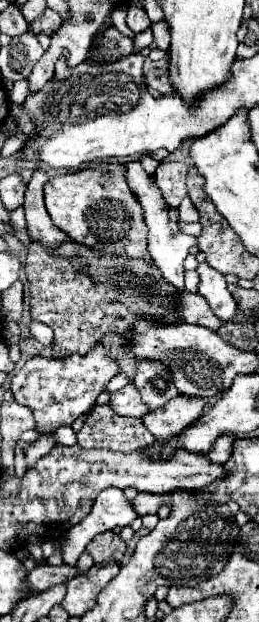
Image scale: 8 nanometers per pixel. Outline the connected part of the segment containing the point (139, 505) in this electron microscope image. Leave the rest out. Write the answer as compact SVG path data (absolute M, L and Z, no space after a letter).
M139 493L137 499L133 499L133 509L137 513L137 517L143 517L143 515L149 515L149 513L157 513L159 505L161 503L169 503L171 501L171 495L165 495L165 497L153 497L151 493Z

